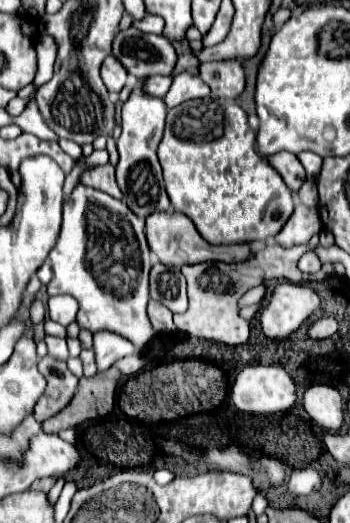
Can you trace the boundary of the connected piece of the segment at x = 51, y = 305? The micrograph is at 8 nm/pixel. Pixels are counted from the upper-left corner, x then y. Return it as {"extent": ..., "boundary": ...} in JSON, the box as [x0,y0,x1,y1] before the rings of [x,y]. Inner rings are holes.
{"extent":[48,295,78,327],"boundary":[[[56,295],[56,297],[50,297],[50,301],[48,301],[48,311],[50,311],[50,319],[52,319],[52,321],[68,327],[68,325],[76,319],[78,305],[76,305],[76,299],[74,299],[74,297]]]}

